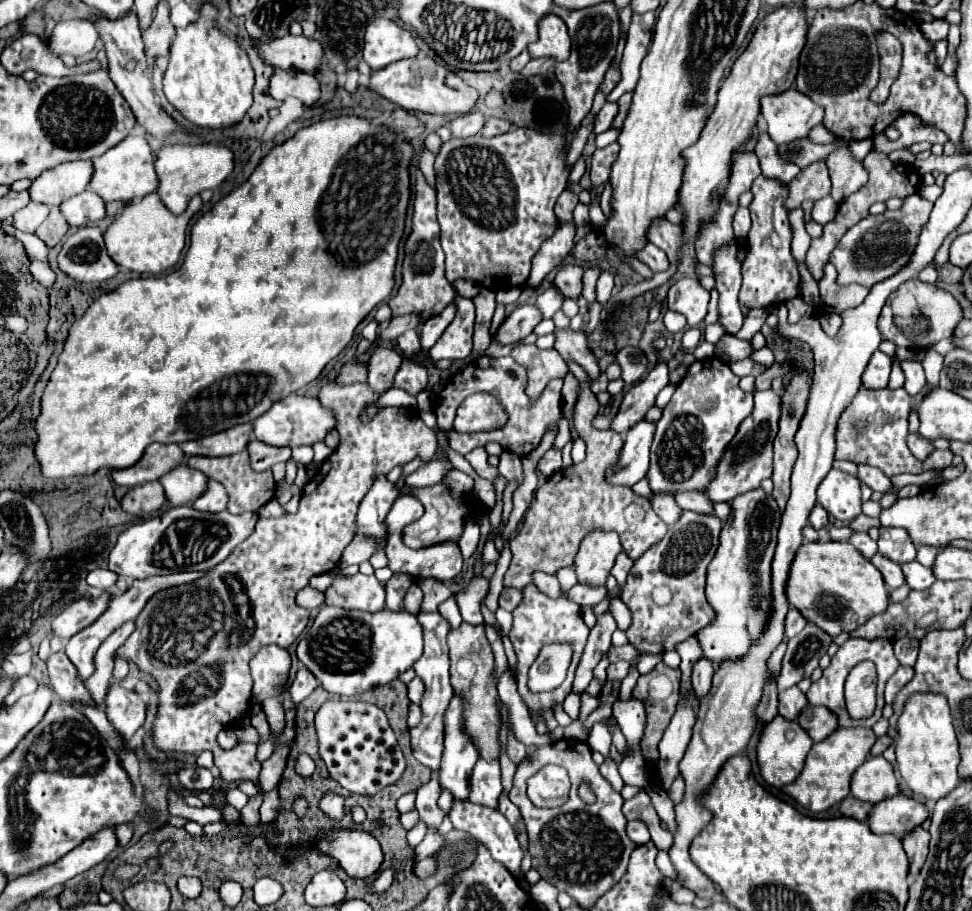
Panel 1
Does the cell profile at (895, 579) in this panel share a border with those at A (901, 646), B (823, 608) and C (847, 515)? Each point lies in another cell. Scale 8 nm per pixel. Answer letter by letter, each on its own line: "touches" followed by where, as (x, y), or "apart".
A: apart
B: touches (881, 574)
C: apart

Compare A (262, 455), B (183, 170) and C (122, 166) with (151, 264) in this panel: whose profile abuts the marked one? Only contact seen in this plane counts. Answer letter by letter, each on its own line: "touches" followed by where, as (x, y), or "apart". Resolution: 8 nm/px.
A: apart
B: touches (169, 209)
C: touches (139, 199)

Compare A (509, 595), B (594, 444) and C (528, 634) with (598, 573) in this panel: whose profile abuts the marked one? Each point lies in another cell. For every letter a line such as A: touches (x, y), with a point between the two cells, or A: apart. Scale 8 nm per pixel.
A: apart
B: touches (603, 529)
C: touches (575, 572)

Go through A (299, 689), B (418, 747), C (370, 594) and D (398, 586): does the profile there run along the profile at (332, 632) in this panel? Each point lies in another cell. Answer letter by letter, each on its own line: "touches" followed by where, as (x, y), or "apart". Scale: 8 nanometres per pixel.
A: touches (312, 673)
B: touches (423, 639)
C: touches (354, 608)
D: touches (392, 609)

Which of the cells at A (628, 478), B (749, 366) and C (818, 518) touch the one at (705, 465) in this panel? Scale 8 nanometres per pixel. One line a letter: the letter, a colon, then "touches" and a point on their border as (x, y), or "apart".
A: touches (650, 449)
B: touches (733, 371)
C: apart

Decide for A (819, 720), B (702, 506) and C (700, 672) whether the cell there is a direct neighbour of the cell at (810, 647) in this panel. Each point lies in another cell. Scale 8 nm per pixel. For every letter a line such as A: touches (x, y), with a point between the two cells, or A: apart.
A: apart
B: apart
C: apart

